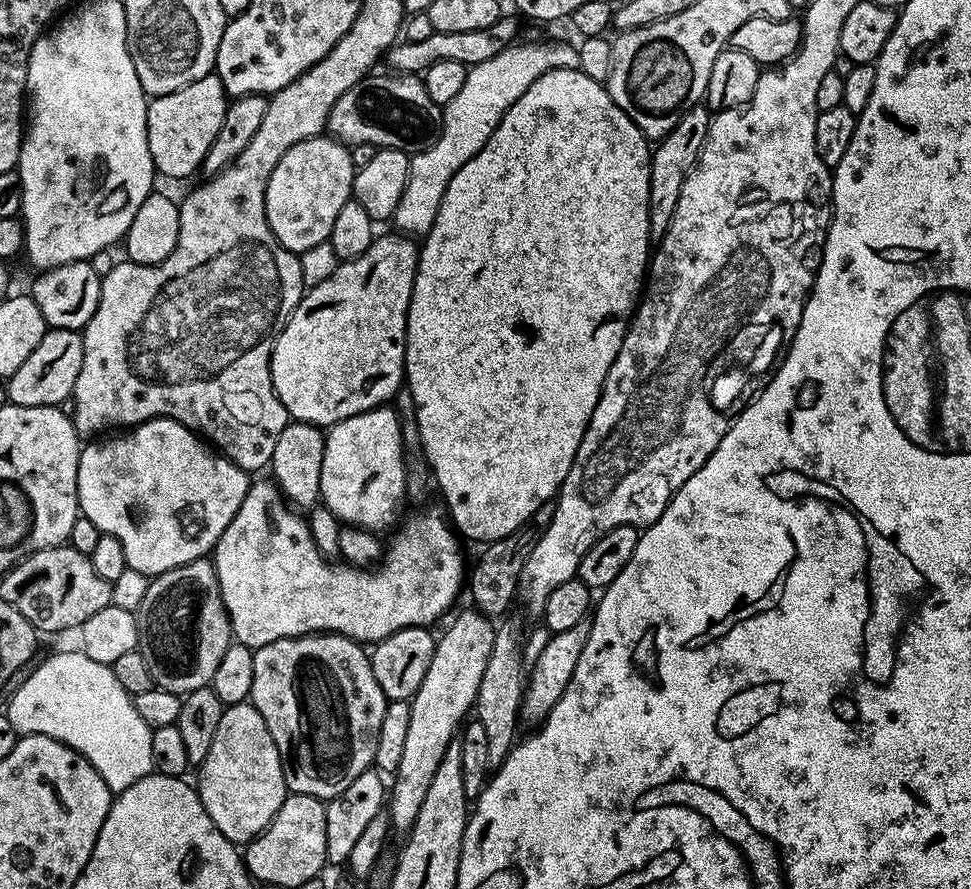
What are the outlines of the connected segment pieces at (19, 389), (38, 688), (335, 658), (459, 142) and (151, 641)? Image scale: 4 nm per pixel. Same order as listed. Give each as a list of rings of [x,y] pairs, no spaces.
[[[48,328],[45,331],[42,342],[34,346],[30,358],[14,370],[14,374],[7,377],[6,389],[7,399],[18,406],[50,406],[55,408],[63,405],[63,400],[67,401],[71,397],[74,386],[78,382],[78,374],[82,370],[82,358],[84,357],[84,338],[77,329],[74,328]]]
[[[68,654],[44,656],[40,665],[22,686],[18,686],[11,700],[6,704],[8,721],[16,727],[17,733],[26,736],[49,736],[66,746],[70,746],[78,754],[82,754],[102,774],[102,782],[114,794],[134,786],[143,776],[153,771],[150,742],[152,729],[138,714],[135,699],[117,680],[108,684],[80,684],[80,672],[68,672]]]
[[[321,632],[270,642],[255,649],[252,657],[254,682],[250,702],[258,714],[262,714],[266,730],[270,730],[274,746],[278,746],[289,793],[306,794],[325,802],[333,800],[358,778],[358,774],[369,771],[376,759],[378,734],[390,701],[382,694],[378,678],[374,678],[371,655],[365,645],[355,640],[333,632]]]
[[[540,40],[537,44],[511,44],[502,54],[494,54],[494,58],[486,62],[471,65],[466,74],[466,82],[462,82],[462,90],[450,102],[443,105],[444,117],[440,123],[440,137],[429,148],[421,152],[411,153],[408,162],[408,181],[406,190],[402,190],[402,198],[394,210],[391,223],[396,224],[395,231],[409,238],[427,236],[430,226],[434,226],[434,218],[438,218],[438,206],[442,206],[442,198],[446,194],[446,186],[450,186],[450,178],[490,142],[490,134],[502,122],[506,110],[542,78],[555,68],[579,68],[578,47],[573,44],[555,44],[552,40]]]
[[[201,558],[151,577],[146,598],[136,612],[136,625],[140,631],[138,651],[146,658],[146,670],[150,670],[155,687],[177,694],[209,687],[222,654],[234,643],[215,563]]]

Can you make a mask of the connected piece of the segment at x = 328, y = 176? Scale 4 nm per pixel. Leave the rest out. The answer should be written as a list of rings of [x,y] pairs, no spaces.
[[[331,135],[306,138],[290,146],[286,154],[282,154],[278,166],[274,166],[274,174],[270,174],[264,199],[266,222],[277,242],[297,254],[310,250],[310,246],[325,243],[334,226],[334,218],[338,218],[338,210],[342,210],[342,206],[346,206],[346,202],[352,199],[352,179],[355,176],[356,167],[351,162],[349,149]]]

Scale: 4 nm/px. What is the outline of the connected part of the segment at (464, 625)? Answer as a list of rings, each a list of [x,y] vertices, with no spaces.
[[[467,610],[468,612],[460,612],[452,620],[452,625],[445,630],[444,633],[439,633],[436,649],[434,650],[434,658],[430,662],[430,670],[426,670],[426,678],[422,678],[422,686],[418,686],[416,695],[412,697],[410,703],[412,709],[410,710],[410,727],[406,733],[406,747],[402,749],[402,759],[398,761],[398,766],[394,773],[394,779],[390,784],[390,795],[386,800],[386,811],[391,820],[391,827],[400,834],[407,834],[414,826],[414,818],[418,818],[418,806],[422,806],[422,801],[426,799],[426,790],[430,786],[430,781],[434,778],[434,770],[438,770],[438,762],[442,762],[442,754],[446,754],[448,744],[451,740],[457,739],[458,733],[461,731],[462,725],[465,723],[466,717],[473,711],[476,703],[476,695],[478,694],[478,686],[482,682],[482,673],[486,671],[486,662],[490,662],[490,650],[494,650],[494,634],[496,633],[496,624],[493,623],[489,617],[483,616],[481,612],[475,610]]]

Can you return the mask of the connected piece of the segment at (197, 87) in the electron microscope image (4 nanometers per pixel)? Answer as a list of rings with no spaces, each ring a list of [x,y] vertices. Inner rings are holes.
[[[205,78],[190,82],[185,88],[174,90],[168,96],[155,97],[148,106],[148,145],[150,158],[157,173],[163,176],[188,176],[192,168],[199,169],[208,153],[208,144],[214,142],[216,128],[222,126],[225,107],[230,97],[222,82]]]

